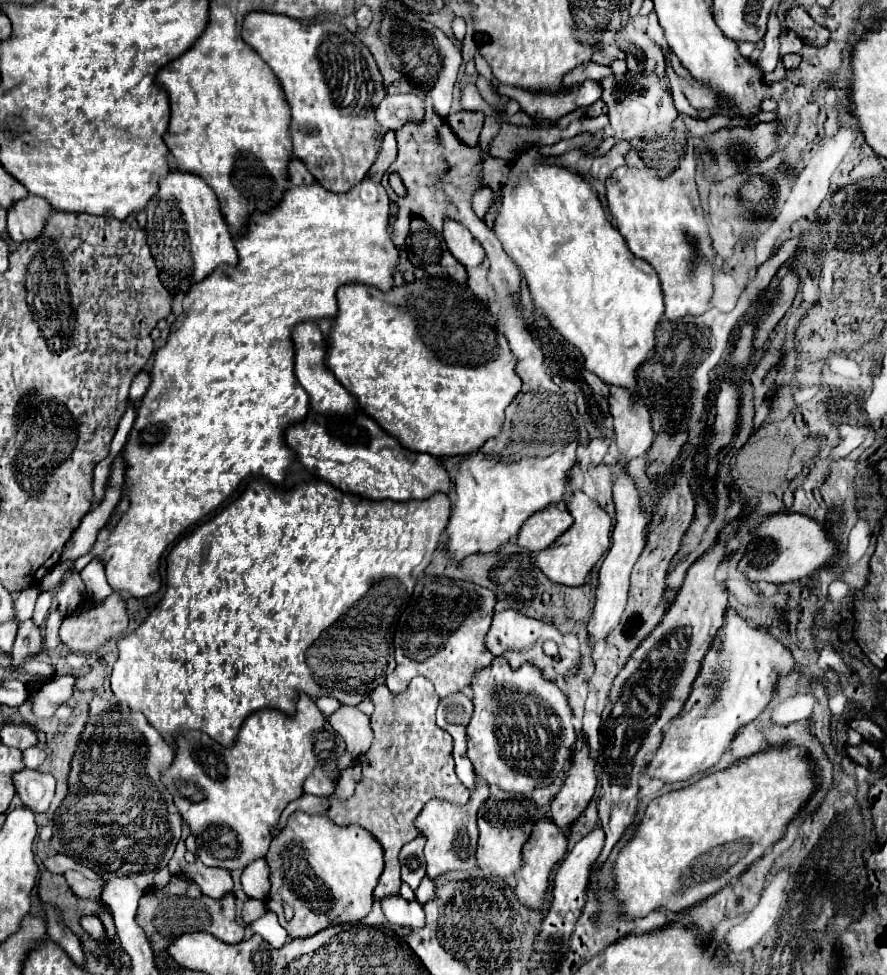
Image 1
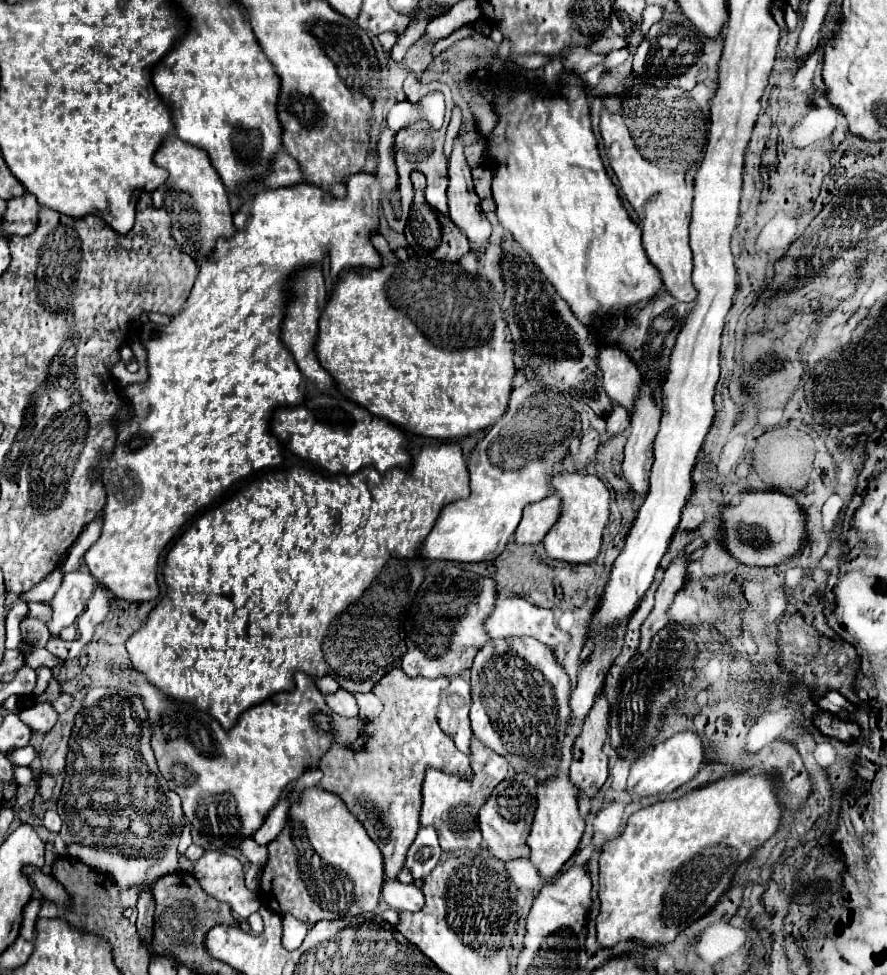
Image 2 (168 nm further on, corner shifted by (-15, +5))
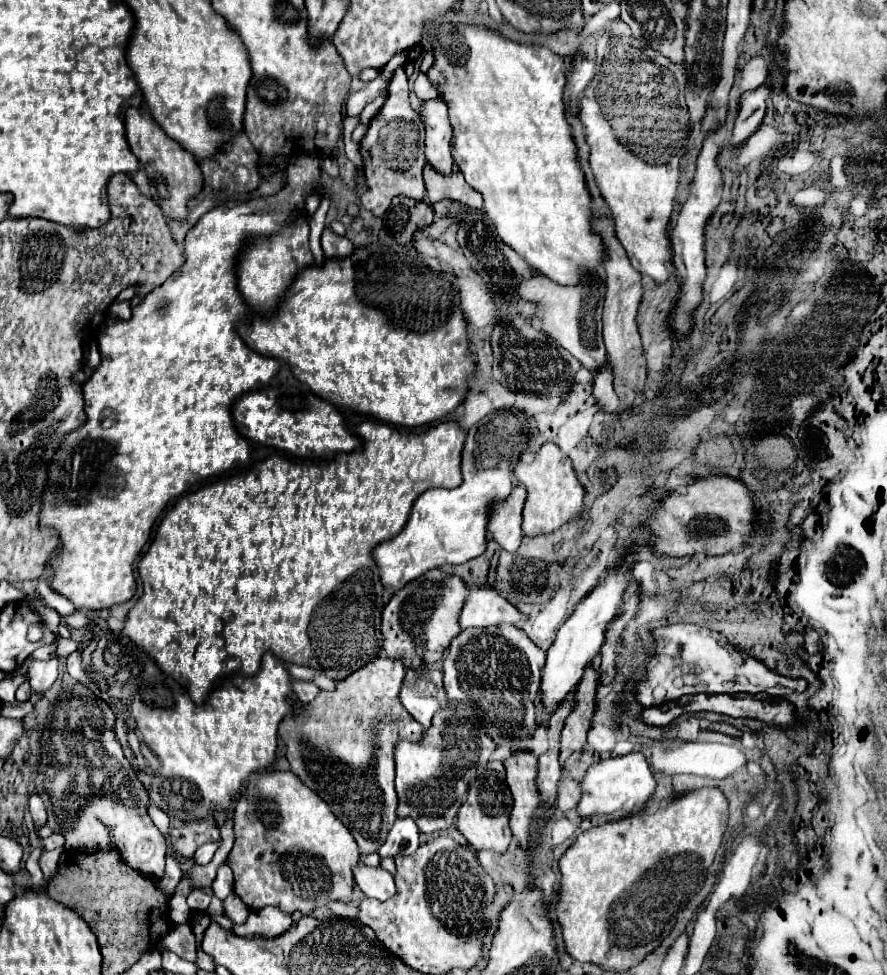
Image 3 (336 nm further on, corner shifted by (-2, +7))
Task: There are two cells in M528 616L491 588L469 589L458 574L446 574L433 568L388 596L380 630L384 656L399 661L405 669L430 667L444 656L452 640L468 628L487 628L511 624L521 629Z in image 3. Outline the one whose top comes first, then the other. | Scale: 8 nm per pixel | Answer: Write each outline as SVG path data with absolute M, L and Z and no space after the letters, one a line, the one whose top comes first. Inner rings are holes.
M433 568L388 596L380 630L384 656L399 661L405 669L430 667L444 656L452 640L462 632L460 613L469 593L469 586L458 574L446 574Z
M486 587L469 589L459 622L463 629L487 628L499 624L511 624L521 629L528 619L514 604Z

